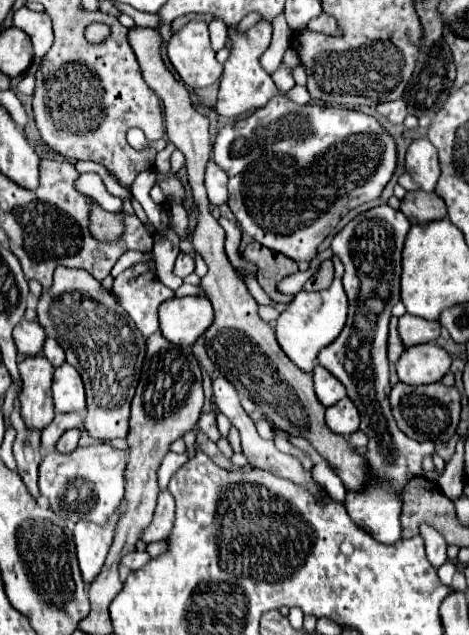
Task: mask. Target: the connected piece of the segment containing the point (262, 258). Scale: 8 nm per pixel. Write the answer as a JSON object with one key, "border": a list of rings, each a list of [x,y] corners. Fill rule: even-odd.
{"border":[[[255,241],[245,247],[245,251],[241,253],[241,257],[243,257],[245,261],[255,263],[255,265],[259,267],[257,281],[259,281],[259,285],[263,287],[263,291],[265,291],[275,303],[289,303],[289,301],[291,301],[291,297],[289,297],[289,295],[281,295],[281,293],[275,289],[275,285],[277,285],[277,281],[281,281],[283,277],[287,277],[287,275],[291,275],[291,273],[297,271],[297,263],[295,263],[295,261],[291,261],[291,259],[287,259],[285,255],[279,255],[279,253],[267,249],[267,247],[263,247],[263,245],[255,243]]]}

